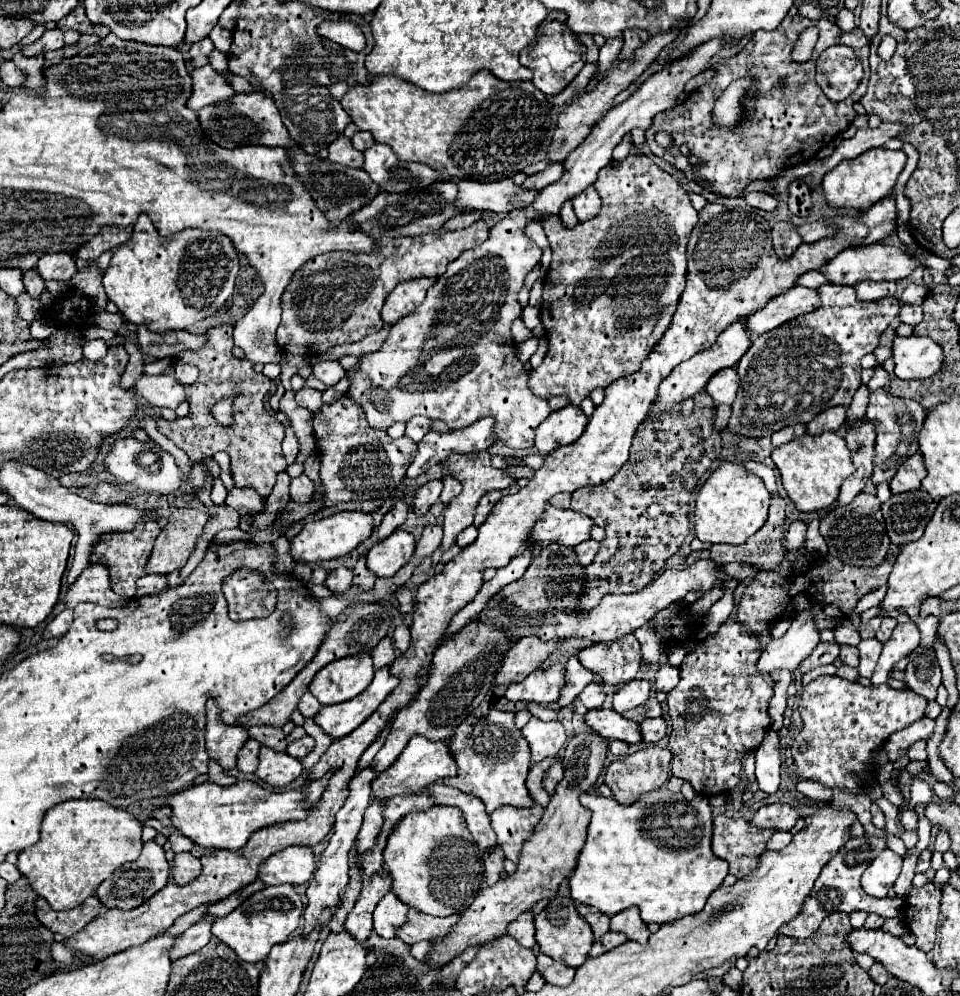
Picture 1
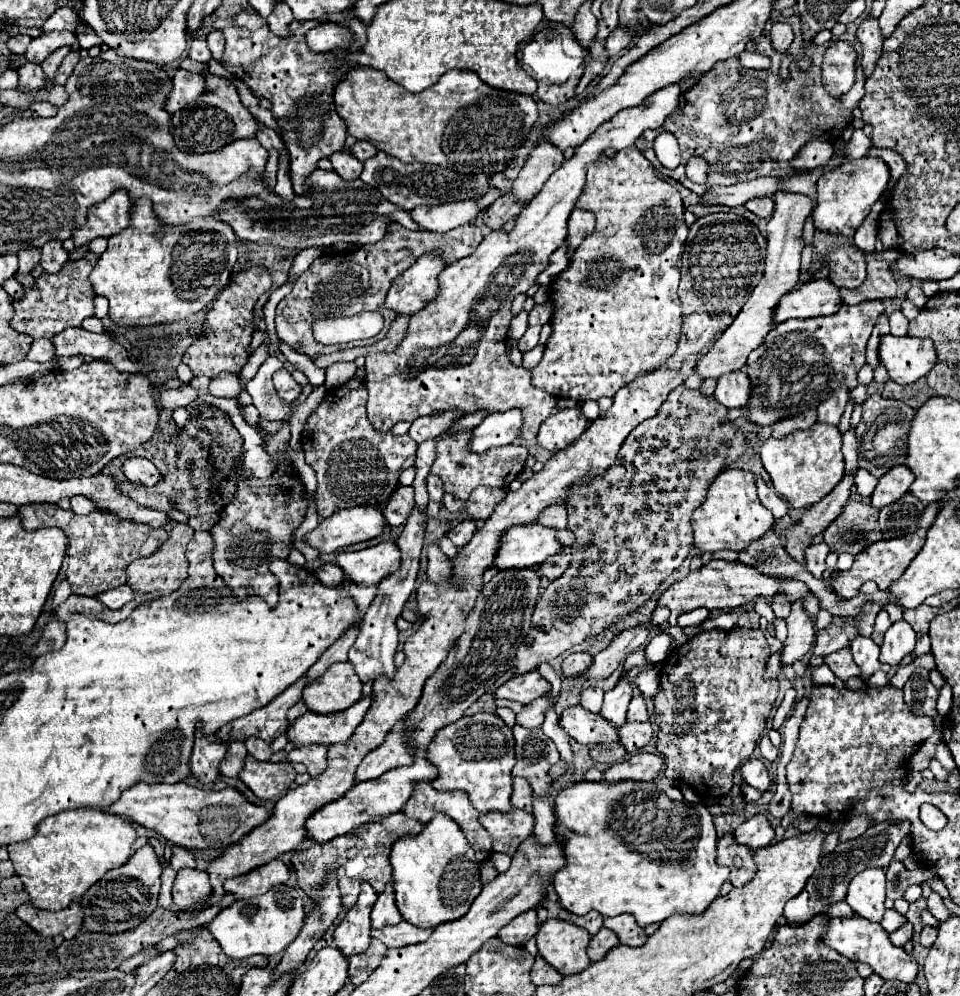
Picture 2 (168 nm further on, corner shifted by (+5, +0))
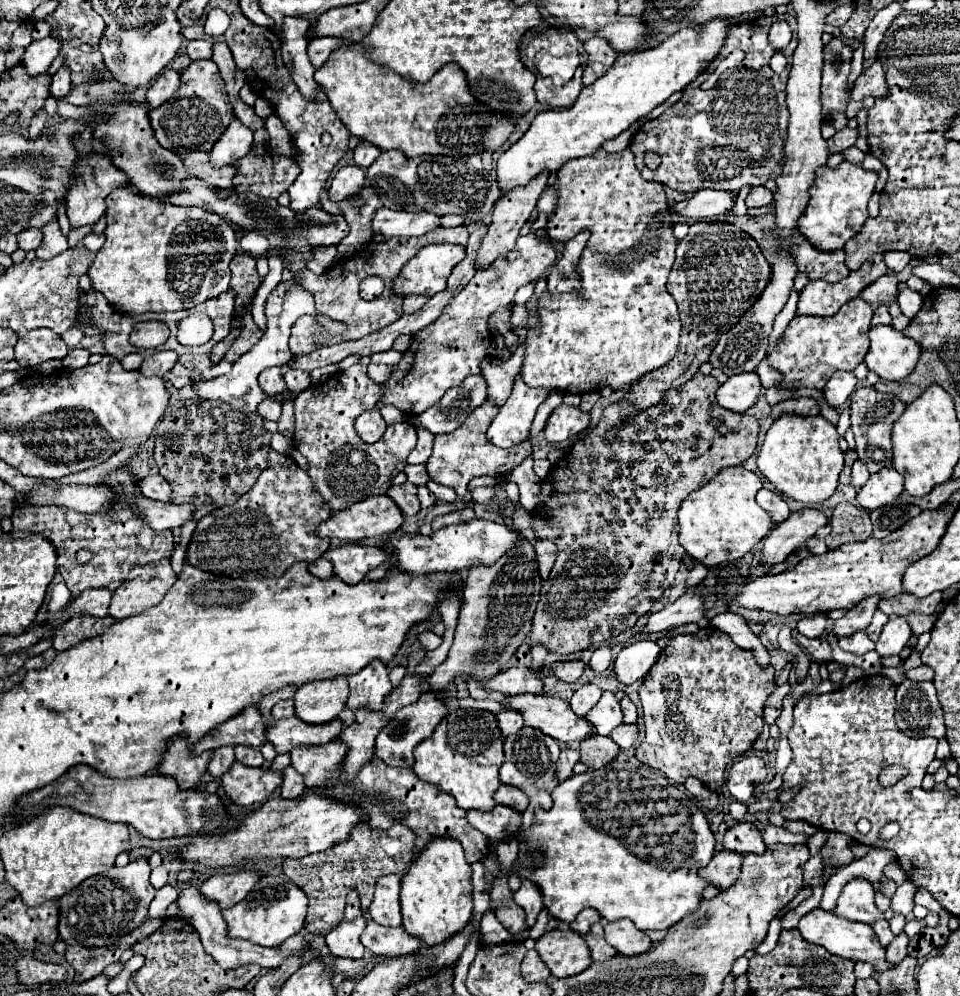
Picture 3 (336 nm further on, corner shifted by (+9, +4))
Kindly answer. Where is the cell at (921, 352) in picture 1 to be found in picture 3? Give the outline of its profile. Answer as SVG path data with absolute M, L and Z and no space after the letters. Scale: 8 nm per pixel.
M877 325L869 331L871 347L865 355L865 365L881 379L901 381L911 375L919 361L921 345L915 339L905 337L891 325Z

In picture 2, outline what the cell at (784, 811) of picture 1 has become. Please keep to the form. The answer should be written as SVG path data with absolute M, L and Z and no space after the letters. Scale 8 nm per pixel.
M755 815L737 827L733 831L733 837L741 845L747 845L751 849L761 849L761 847L771 845L775 831L769 825L769 821L765 819L765 815Z

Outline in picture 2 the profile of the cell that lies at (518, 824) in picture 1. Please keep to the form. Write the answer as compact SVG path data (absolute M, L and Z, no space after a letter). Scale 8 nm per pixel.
M521 809L507 813L481 813L479 823L493 839L493 851L515 855L517 847L533 833L533 815Z

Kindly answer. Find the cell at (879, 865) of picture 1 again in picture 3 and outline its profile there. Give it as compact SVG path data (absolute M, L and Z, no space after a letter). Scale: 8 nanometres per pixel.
M855 877L843 887L843 891L837 899L835 913L839 917L847 917L851 921L863 921L863 923L871 925L873 931L877 931L877 937L881 937L882 947L887 948L889 941L894 938L889 929L889 921L875 905L873 885L863 877Z

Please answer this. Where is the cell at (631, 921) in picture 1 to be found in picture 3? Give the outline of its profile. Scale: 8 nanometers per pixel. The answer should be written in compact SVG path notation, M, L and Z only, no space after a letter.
M629 919L607 923L605 939L621 955L639 955L651 947L651 939L641 929L637 929Z

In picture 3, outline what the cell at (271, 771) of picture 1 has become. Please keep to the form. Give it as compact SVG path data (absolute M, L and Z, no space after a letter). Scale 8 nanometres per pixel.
M235 761L233 767L221 777L223 787L233 803L253 805L271 797L271 793L283 783L281 771L263 769L263 767L245 767Z

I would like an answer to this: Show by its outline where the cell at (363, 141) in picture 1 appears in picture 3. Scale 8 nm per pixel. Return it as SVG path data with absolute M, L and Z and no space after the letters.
M359 141L359 145L355 147L355 165L359 167L369 167L377 157L379 157L381 149L367 143L367 141Z

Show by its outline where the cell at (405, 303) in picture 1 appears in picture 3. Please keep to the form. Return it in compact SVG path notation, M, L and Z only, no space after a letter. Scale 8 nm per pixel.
M427 245L393 279L393 295L433 297L443 291L451 269L465 257L461 245Z

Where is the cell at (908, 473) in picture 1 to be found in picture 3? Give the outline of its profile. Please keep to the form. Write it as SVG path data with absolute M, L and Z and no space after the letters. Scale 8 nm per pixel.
M883 467L859 489L857 501L863 509L877 509L893 503L903 493L903 477L895 467Z

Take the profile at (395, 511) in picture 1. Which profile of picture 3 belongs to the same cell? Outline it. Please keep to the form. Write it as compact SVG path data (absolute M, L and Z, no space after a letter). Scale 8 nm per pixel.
M405 483L401 487L391 487L387 491L387 497L391 497L401 513L407 515L417 515L419 513L419 499L417 499L417 487L413 483Z

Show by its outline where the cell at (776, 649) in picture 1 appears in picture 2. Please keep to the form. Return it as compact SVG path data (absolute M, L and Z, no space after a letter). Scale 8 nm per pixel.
M801 603L791 605L791 615L787 619L787 627L789 627L789 637L787 637L787 643L783 645L783 651L781 651L783 665L791 665L797 659L801 659L813 647L813 641L815 641L813 621L803 611Z

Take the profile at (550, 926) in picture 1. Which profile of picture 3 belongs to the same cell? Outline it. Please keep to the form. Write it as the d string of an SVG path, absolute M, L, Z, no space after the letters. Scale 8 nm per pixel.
M571 929L545 931L535 949L555 977L573 977L593 963L583 935Z

